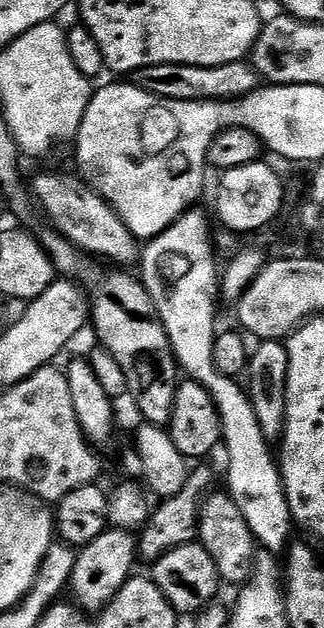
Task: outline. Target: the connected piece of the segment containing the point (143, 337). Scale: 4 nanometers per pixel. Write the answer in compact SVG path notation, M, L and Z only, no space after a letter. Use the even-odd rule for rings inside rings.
M57 231L49 232L41 234L41 243L50 254L59 274L78 279L82 273L80 284L88 294L92 329L94 325L100 339L99 344L109 351L124 371L127 392L136 399L143 420L147 424L167 426L171 419L180 373L166 328L158 318L148 291L142 286L141 280L135 274L133 277L130 271L109 273L98 266L101 264L97 260L83 256L67 237Z

